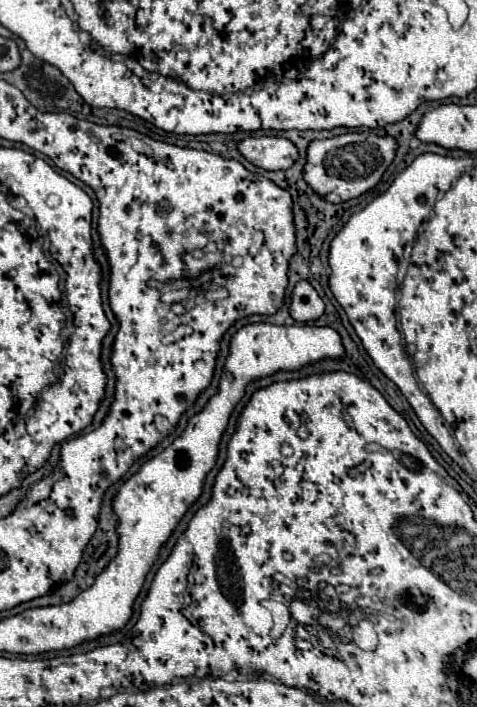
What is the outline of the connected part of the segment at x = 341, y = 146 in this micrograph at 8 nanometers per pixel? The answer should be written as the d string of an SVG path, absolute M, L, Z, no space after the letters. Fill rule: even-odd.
M358 131L332 139L312 141L304 165L304 179L320 197L326 197L326 201L344 203L348 199L360 197L382 179L384 171L394 161L396 149L398 149L398 141L394 137L390 135L378 137L372 131L368 133Z

